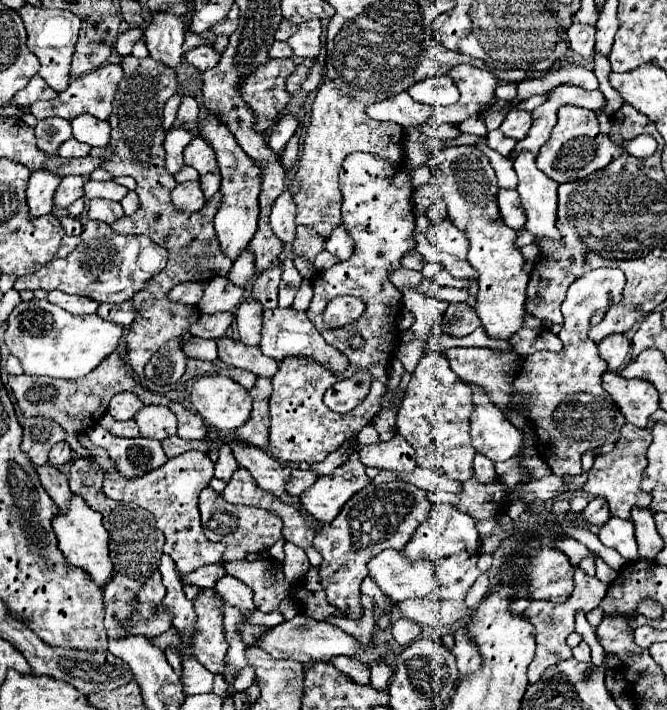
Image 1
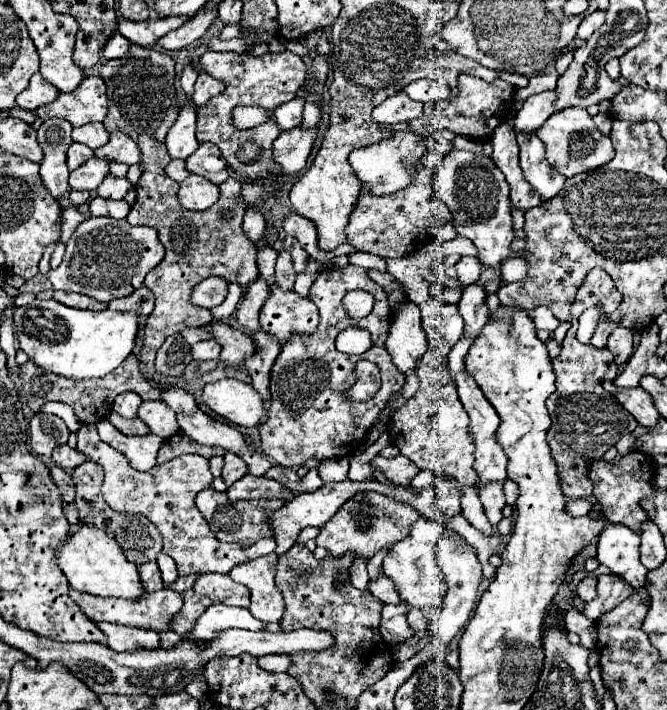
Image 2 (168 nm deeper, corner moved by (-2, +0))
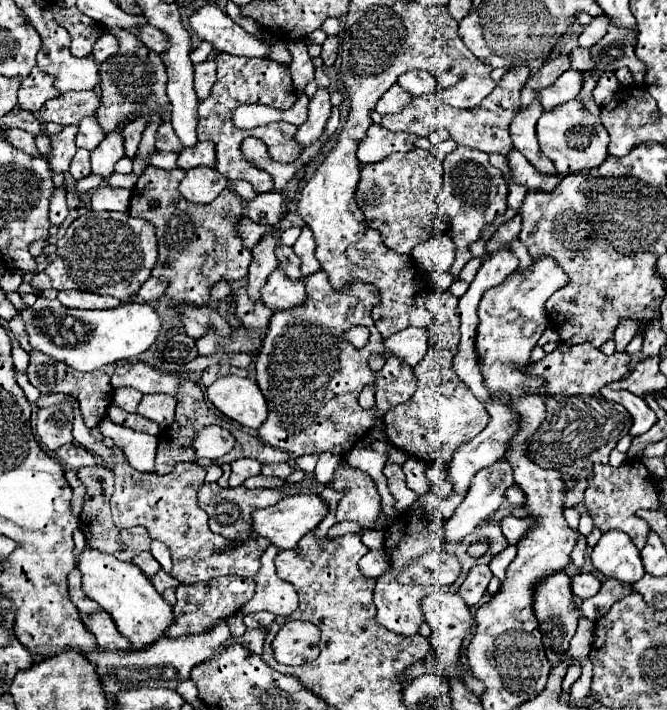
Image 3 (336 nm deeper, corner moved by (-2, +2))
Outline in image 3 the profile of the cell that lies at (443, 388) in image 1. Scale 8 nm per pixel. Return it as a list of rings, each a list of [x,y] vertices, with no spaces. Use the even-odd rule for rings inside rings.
[[[432,291],[428,295],[426,307],[434,315],[434,321],[428,327],[428,353],[414,367],[418,389],[406,403],[392,407],[384,415],[390,443],[422,461],[452,461],[452,453],[462,443],[476,437],[490,419],[484,405],[476,401],[472,393],[468,393],[466,385],[456,377],[452,369],[452,359],[460,341],[456,305],[458,297],[454,297],[450,291]]]

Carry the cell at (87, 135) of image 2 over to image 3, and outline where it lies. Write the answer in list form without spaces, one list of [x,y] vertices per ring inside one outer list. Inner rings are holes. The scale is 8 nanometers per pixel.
[[[84,117],[78,125],[78,135],[76,135],[76,145],[82,149],[96,149],[98,143],[104,139],[104,131],[100,129],[100,123],[96,121],[96,117]]]

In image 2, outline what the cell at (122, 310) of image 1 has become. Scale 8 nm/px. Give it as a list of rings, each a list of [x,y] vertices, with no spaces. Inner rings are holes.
[[[140,287],[140,289],[136,289],[128,297],[110,301],[108,309],[112,309],[112,311],[134,311],[140,319],[144,319],[154,309],[154,295],[146,287]]]

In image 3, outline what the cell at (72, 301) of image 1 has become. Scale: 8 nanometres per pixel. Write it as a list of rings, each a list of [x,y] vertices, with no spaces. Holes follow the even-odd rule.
[[[60,291],[58,299],[64,307],[72,307],[72,309],[114,309],[120,305],[116,297],[104,297],[84,291]]]

